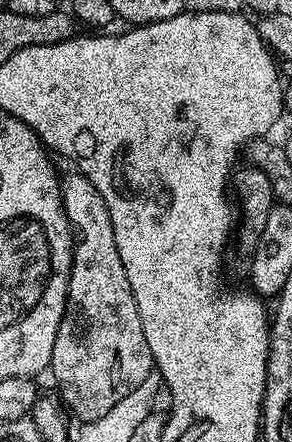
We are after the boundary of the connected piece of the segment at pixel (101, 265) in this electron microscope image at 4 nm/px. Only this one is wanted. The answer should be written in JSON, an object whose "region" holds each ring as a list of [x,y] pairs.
{"region":[[[72,174],[64,176],[61,200],[77,236],[65,312],[55,333],[55,349],[48,370],[53,371],[60,402],[69,406],[77,421],[90,423],[99,421],[111,405],[123,401],[135,385],[150,378],[154,366],[151,349],[147,349],[147,337],[143,337],[143,321],[139,321],[135,293],[131,293],[127,269],[123,269],[119,249],[115,249],[111,213],[107,213],[103,197],[99,197],[95,185],[91,185],[86,176]]]}

